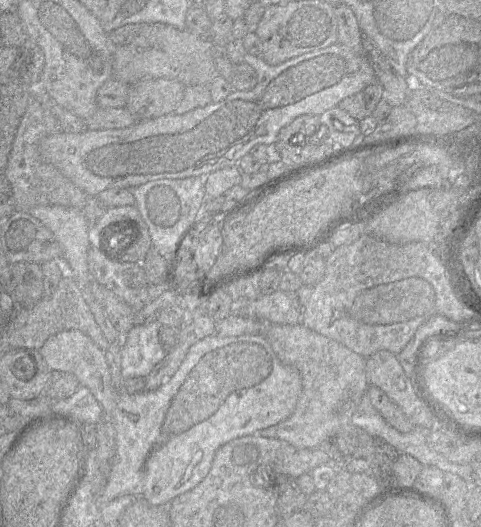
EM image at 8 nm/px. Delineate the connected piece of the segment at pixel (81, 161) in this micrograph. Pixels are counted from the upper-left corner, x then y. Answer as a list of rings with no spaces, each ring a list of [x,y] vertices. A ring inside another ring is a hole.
[[[339,43],[291,58],[279,65],[269,65],[261,57],[247,52],[244,61],[257,75],[257,84],[249,91],[233,91],[221,102],[212,102],[181,115],[172,113],[139,120],[126,128],[51,134],[39,143],[41,157],[91,197],[110,188],[134,189],[153,180],[207,176],[226,167],[238,167],[240,159],[258,144],[275,144],[280,130],[299,116],[320,116],[337,107],[343,99],[377,83],[375,71],[367,56],[354,53]]]

